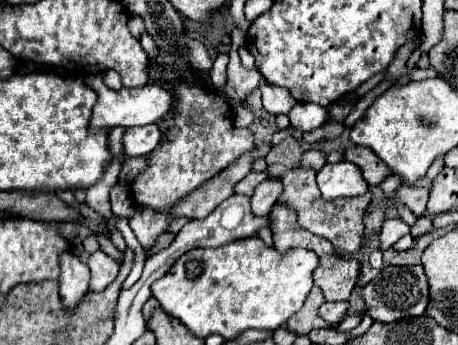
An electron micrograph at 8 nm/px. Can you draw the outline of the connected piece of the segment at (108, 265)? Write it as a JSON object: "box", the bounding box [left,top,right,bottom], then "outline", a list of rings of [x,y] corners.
{"box":[88,251,120,291],"outline":[[[104,251],[92,253],[88,267],[92,273],[92,279],[90,279],[92,291],[102,291],[104,287],[108,287],[116,279],[118,269],[120,269],[120,265],[112,257],[108,257]]]}

